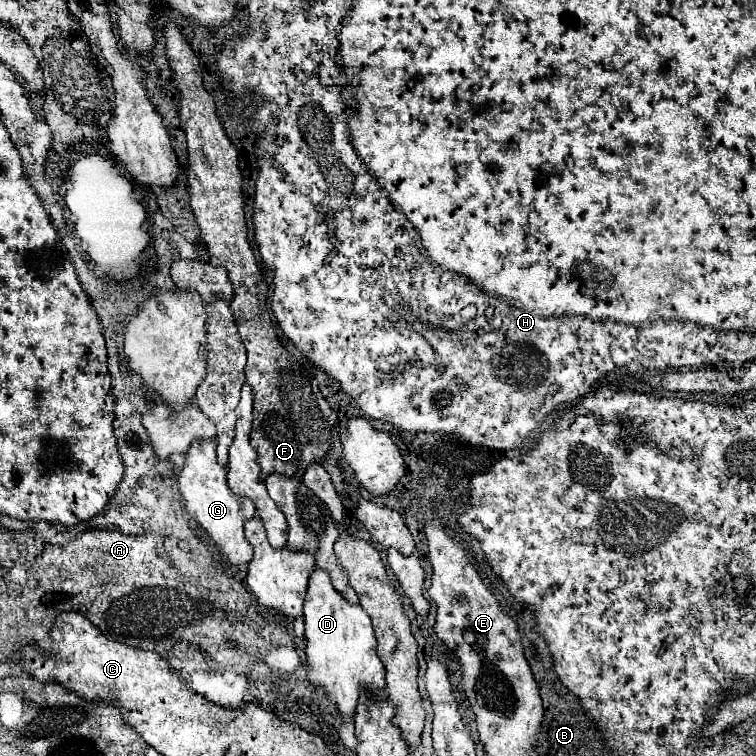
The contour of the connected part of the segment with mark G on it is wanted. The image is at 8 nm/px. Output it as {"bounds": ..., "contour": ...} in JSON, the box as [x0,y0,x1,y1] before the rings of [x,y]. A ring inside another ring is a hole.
{"bounds":[179,440,255,564],"contour":[[[195,440],[187,452],[185,468],[179,474],[179,490],[185,498],[185,506],[189,514],[207,530],[209,538],[219,546],[221,556],[227,564],[247,564],[251,560],[253,548],[245,540],[243,522],[255,516],[255,504],[247,498],[235,496],[235,492],[227,484],[227,470],[217,462],[215,440]]]}

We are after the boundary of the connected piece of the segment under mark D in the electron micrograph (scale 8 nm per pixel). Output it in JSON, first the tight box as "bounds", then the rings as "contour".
{"bounds":[305,566,385,722],"contour":[[[315,566],[309,576],[305,596],[305,644],[307,644],[307,674],[309,680],[321,686],[337,704],[343,722],[353,720],[359,684],[379,694],[385,688],[385,666],[377,656],[377,640],[371,618],[361,604],[347,602],[333,586],[327,570]]]}

